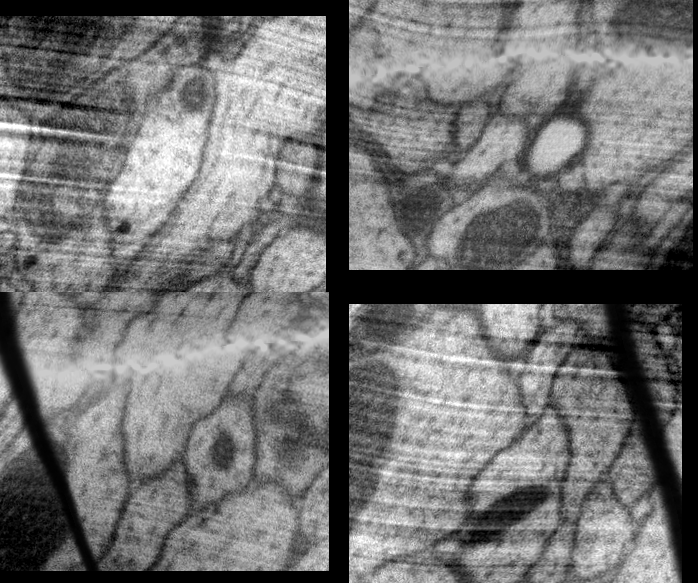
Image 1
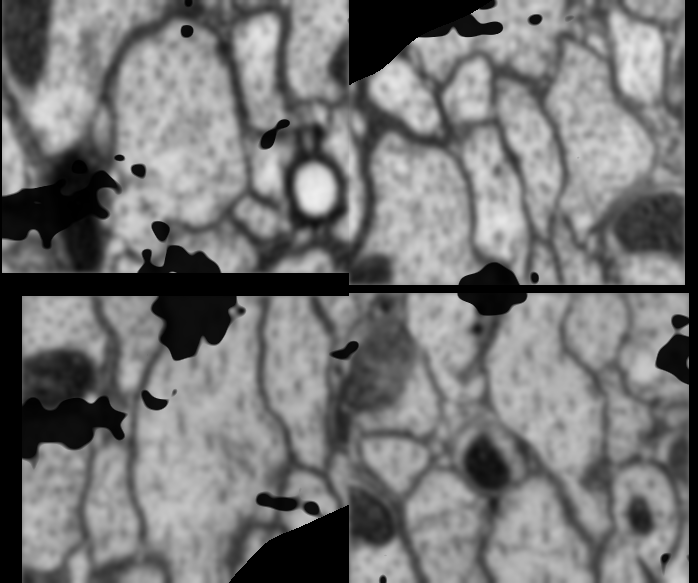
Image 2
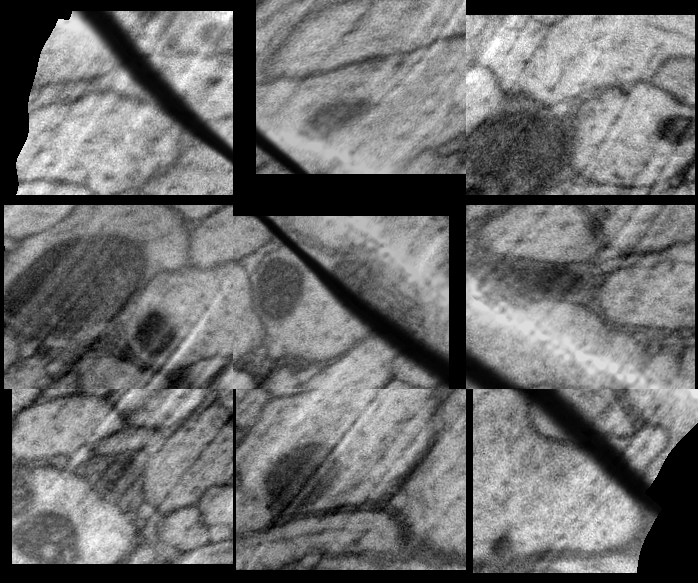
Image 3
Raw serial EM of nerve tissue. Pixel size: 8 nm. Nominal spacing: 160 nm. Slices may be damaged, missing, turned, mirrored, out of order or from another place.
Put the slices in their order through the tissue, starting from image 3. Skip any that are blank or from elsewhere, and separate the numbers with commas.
3, 2, 1

